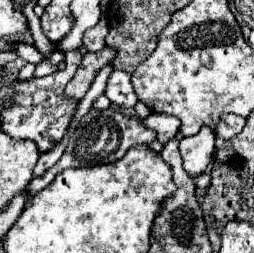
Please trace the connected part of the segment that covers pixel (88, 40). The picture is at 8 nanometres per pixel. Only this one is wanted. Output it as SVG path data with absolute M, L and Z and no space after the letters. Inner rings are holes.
M101 16L99 24L97 24L95 28L91 28L91 30L87 30L87 32L83 34L83 46L85 46L89 52L101 50L101 48L105 46L107 30L109 30L109 26L107 26L107 18L105 18L105 16Z

